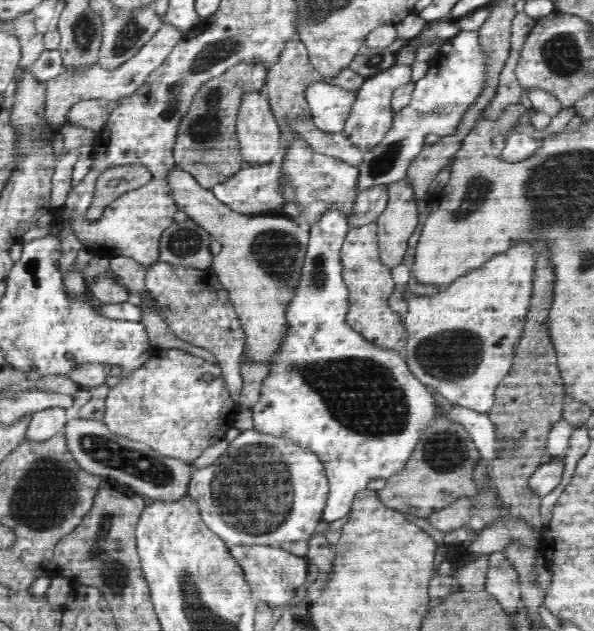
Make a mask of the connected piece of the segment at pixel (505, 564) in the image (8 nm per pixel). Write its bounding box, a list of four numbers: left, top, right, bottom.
[484,552,523,615]

